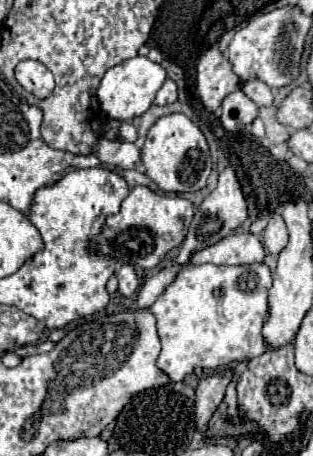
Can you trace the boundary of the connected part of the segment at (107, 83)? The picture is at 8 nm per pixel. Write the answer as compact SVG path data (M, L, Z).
M136 55L132 59L126 59L126 61L114 65L112 69L106 71L106 75L102 77L100 89L98 89L98 99L100 99L102 111L110 119L118 119L118 121L140 117L154 103L156 91L162 87L164 79L166 79L166 71L144 55Z

